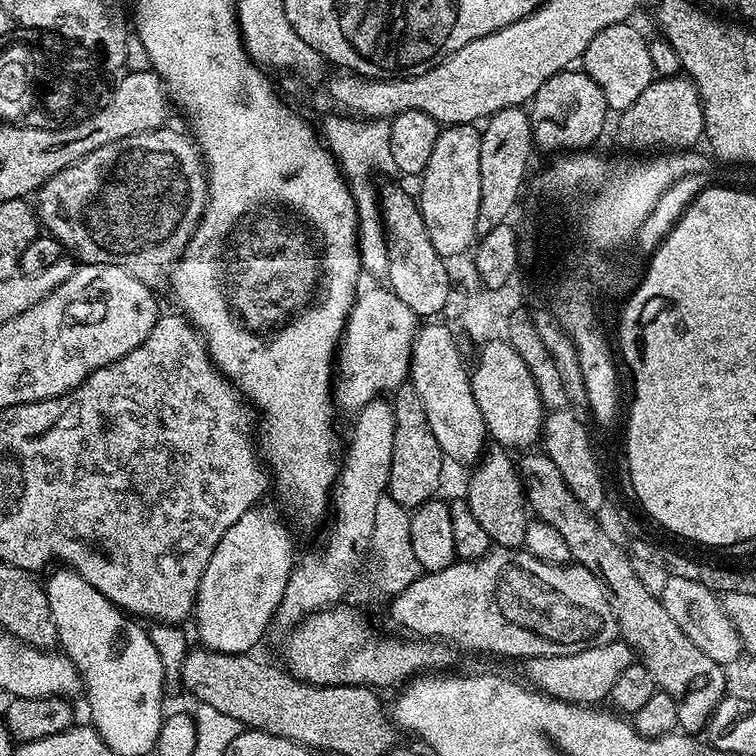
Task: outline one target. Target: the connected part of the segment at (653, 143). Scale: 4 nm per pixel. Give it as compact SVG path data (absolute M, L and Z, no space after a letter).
M687 75L662 76L653 79L642 94L638 94L638 102L634 106L625 108L619 113L620 125L616 128L616 140L624 148L633 148L633 153L644 154L647 148L652 150L688 150L693 147L696 139L704 136L704 107L700 104L700 95L695 84L688 79Z

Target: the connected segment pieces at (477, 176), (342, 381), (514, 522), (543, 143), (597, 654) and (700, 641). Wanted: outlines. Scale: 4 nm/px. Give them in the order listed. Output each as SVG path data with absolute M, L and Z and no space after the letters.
M471 124L441 127L430 154L430 162L426 162L418 180L418 203L426 222L426 234L430 234L434 250L438 250L438 254L445 258L462 255L478 240L478 202L482 202L482 169L478 167L480 133L481 129Z
M357 287L356 299L352 301L352 309L348 312L334 361L338 369L334 376L335 403L341 409L344 407L351 414L356 414L371 400L381 394L391 393L405 383L410 376L412 344L417 331L418 318L414 310L410 310L402 298L395 296L391 288Z
M495 442L489 443L485 447L484 454L479 462L473 467L474 471L466 486L464 499L468 504L468 509L474 516L474 520L482 526L482 530L486 531L488 539L496 546L504 546L506 548L520 548L525 538L525 527L529 521L526 489L523 480L520 479L519 471L515 463L511 462L509 451Z
M565 70L554 74L538 90L535 99L548 100L548 108L534 116L532 138L537 149L545 148L552 154L578 153L588 150L604 132L604 119L610 116L610 109L604 92L583 70Z
M617 638L611 644L598 644L595 646L584 646L574 650L570 654L561 656L530 656L523 661L524 676L531 687L537 692L543 692L545 696L552 696L555 700L565 700L567 704L583 704L585 706L597 705L600 701L607 701L612 694L614 682L618 682L618 674L626 670L626 666L634 663L634 650L629 644Z
M668 576L664 581L666 581L664 588L659 589L658 595L666 612L670 614L670 618L674 619L679 629L704 654L713 658L714 662L728 665L740 659L744 652L740 635L737 634L735 626L728 617L724 615L717 595L700 582L687 580L687 578Z

